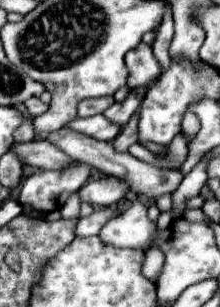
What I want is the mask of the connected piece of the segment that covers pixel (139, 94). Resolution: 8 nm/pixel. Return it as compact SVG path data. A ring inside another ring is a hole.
M145 87L133 89L123 103L113 103L103 115L105 115L109 121L113 121L113 123L117 123L117 125L123 127L123 125L129 121L129 117L137 111L137 107L141 105L141 99L145 97L145 91L147 91Z

